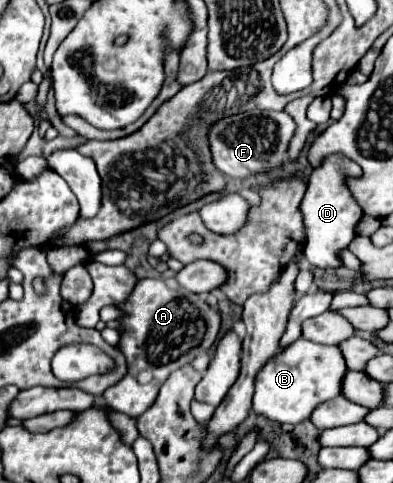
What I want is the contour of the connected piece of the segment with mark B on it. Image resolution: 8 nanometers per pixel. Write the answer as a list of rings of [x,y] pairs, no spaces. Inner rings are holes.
[[[300,338],[298,342],[294,342],[294,346],[290,346],[290,350],[278,352],[258,372],[252,408],[254,412],[276,422],[304,422],[320,404],[342,394],[342,380],[346,372],[346,360],[338,346],[324,346]]]

